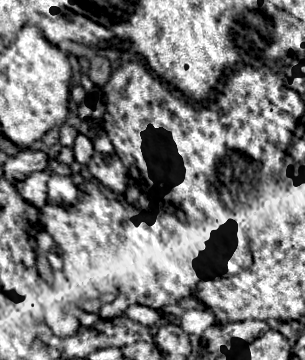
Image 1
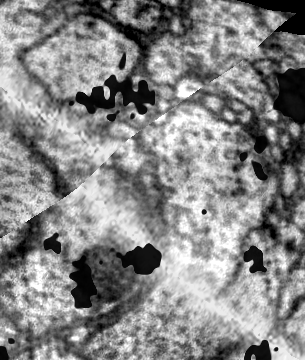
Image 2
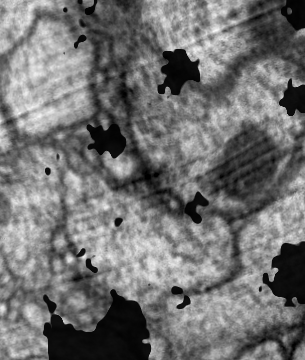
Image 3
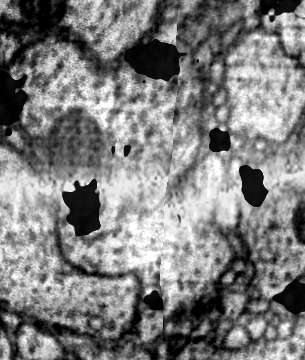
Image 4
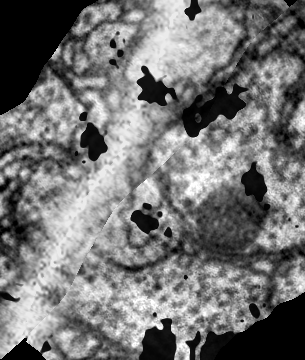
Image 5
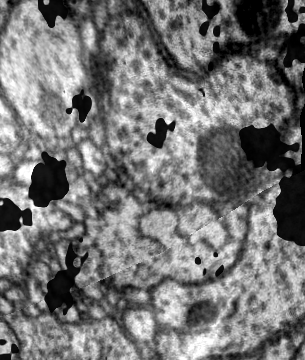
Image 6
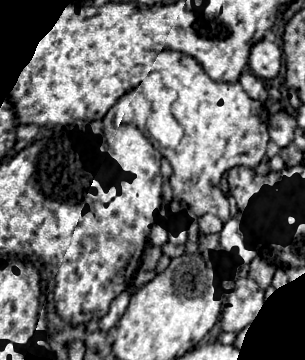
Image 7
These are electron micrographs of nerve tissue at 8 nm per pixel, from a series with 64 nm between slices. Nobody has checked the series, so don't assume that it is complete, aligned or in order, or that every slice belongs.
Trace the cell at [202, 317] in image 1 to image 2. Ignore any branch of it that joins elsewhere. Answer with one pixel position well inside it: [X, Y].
[287, 232]

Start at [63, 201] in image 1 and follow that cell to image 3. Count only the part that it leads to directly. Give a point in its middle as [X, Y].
[73, 179]

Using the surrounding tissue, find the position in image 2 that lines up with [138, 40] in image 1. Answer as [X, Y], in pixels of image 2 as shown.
[20, 141]

